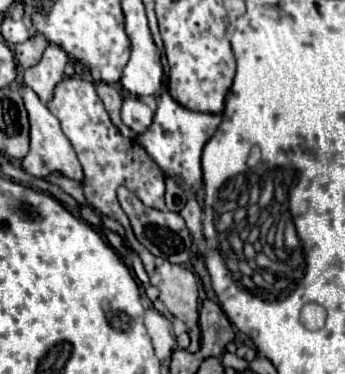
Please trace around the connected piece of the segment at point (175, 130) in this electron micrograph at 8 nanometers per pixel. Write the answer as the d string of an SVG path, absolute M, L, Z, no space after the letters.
M163 94L157 104L155 120L145 134L139 134L139 144L147 150L147 154L157 162L157 166L171 178L181 178L185 188L197 192L201 182L201 150L205 142L213 136L221 122L219 114L203 114L191 112L181 104L175 104L169 94Z

